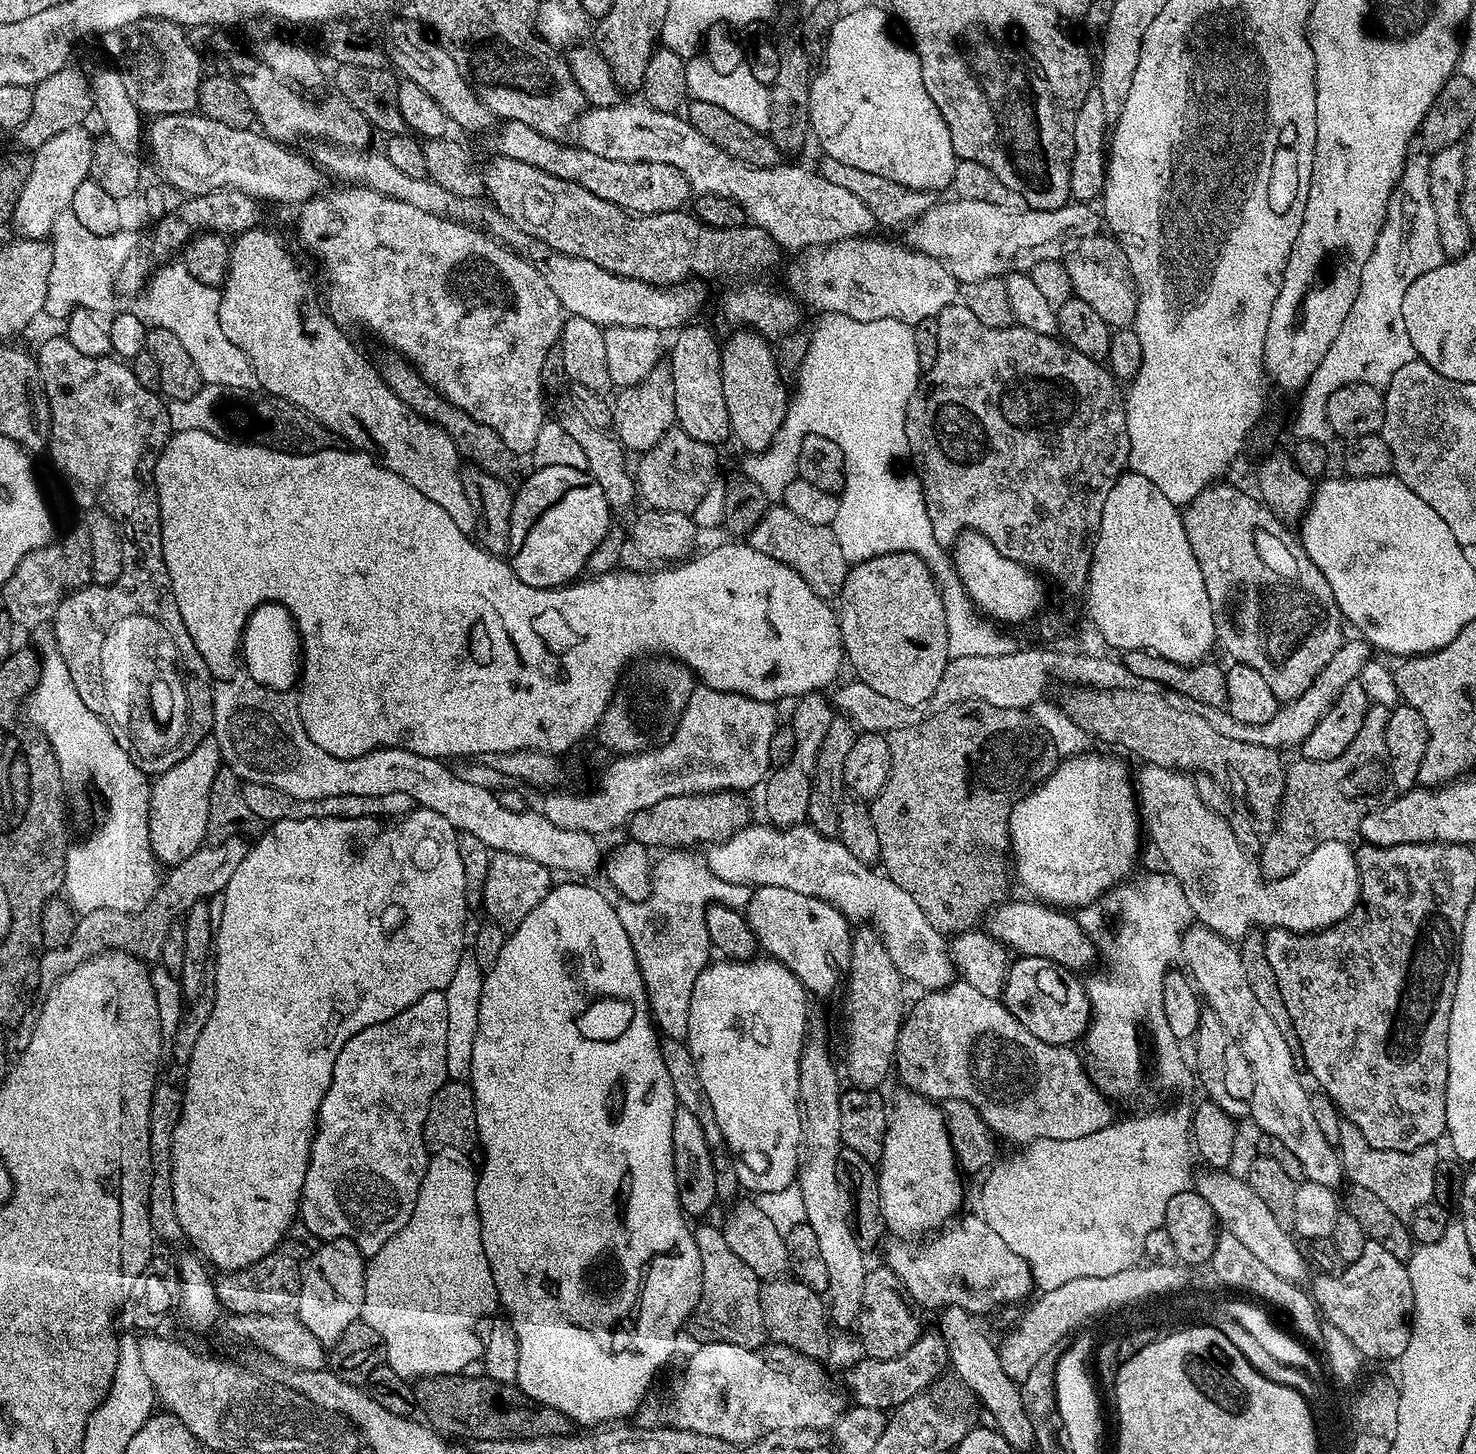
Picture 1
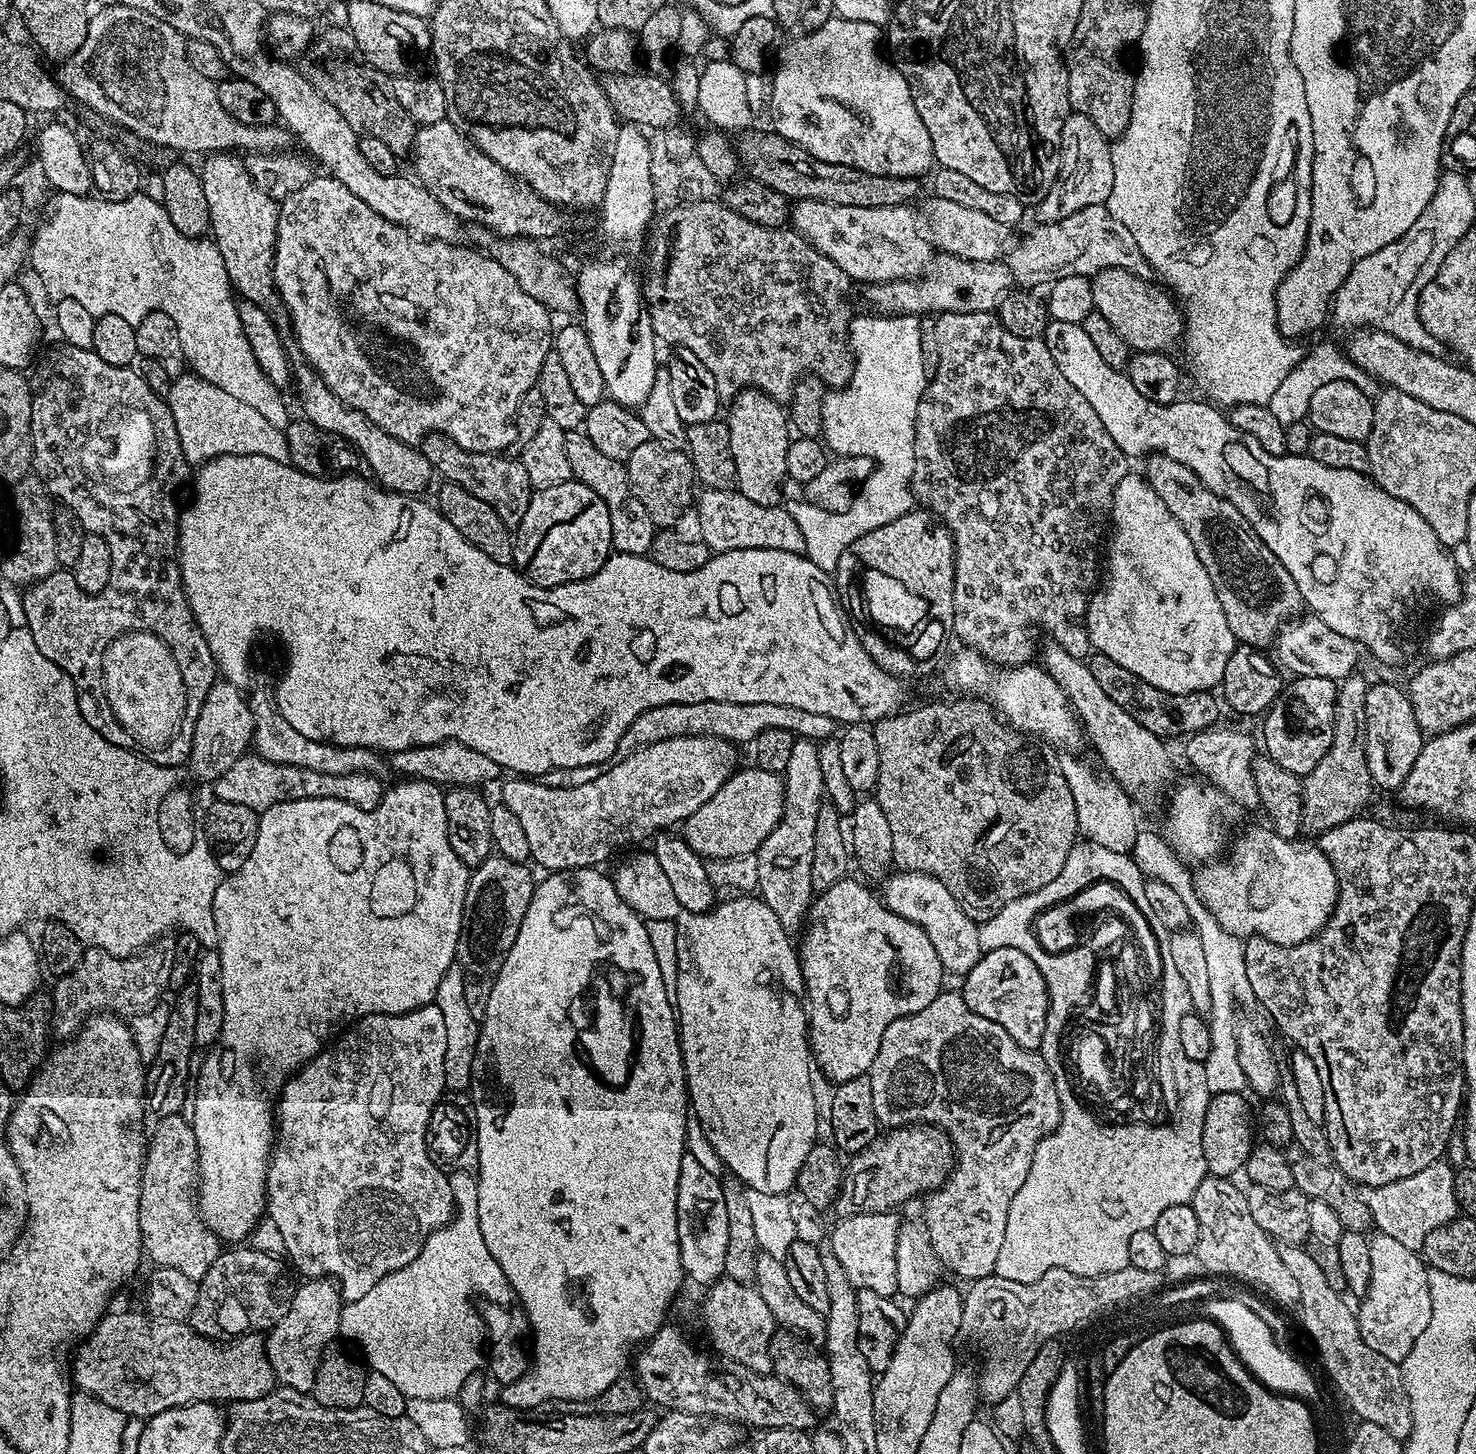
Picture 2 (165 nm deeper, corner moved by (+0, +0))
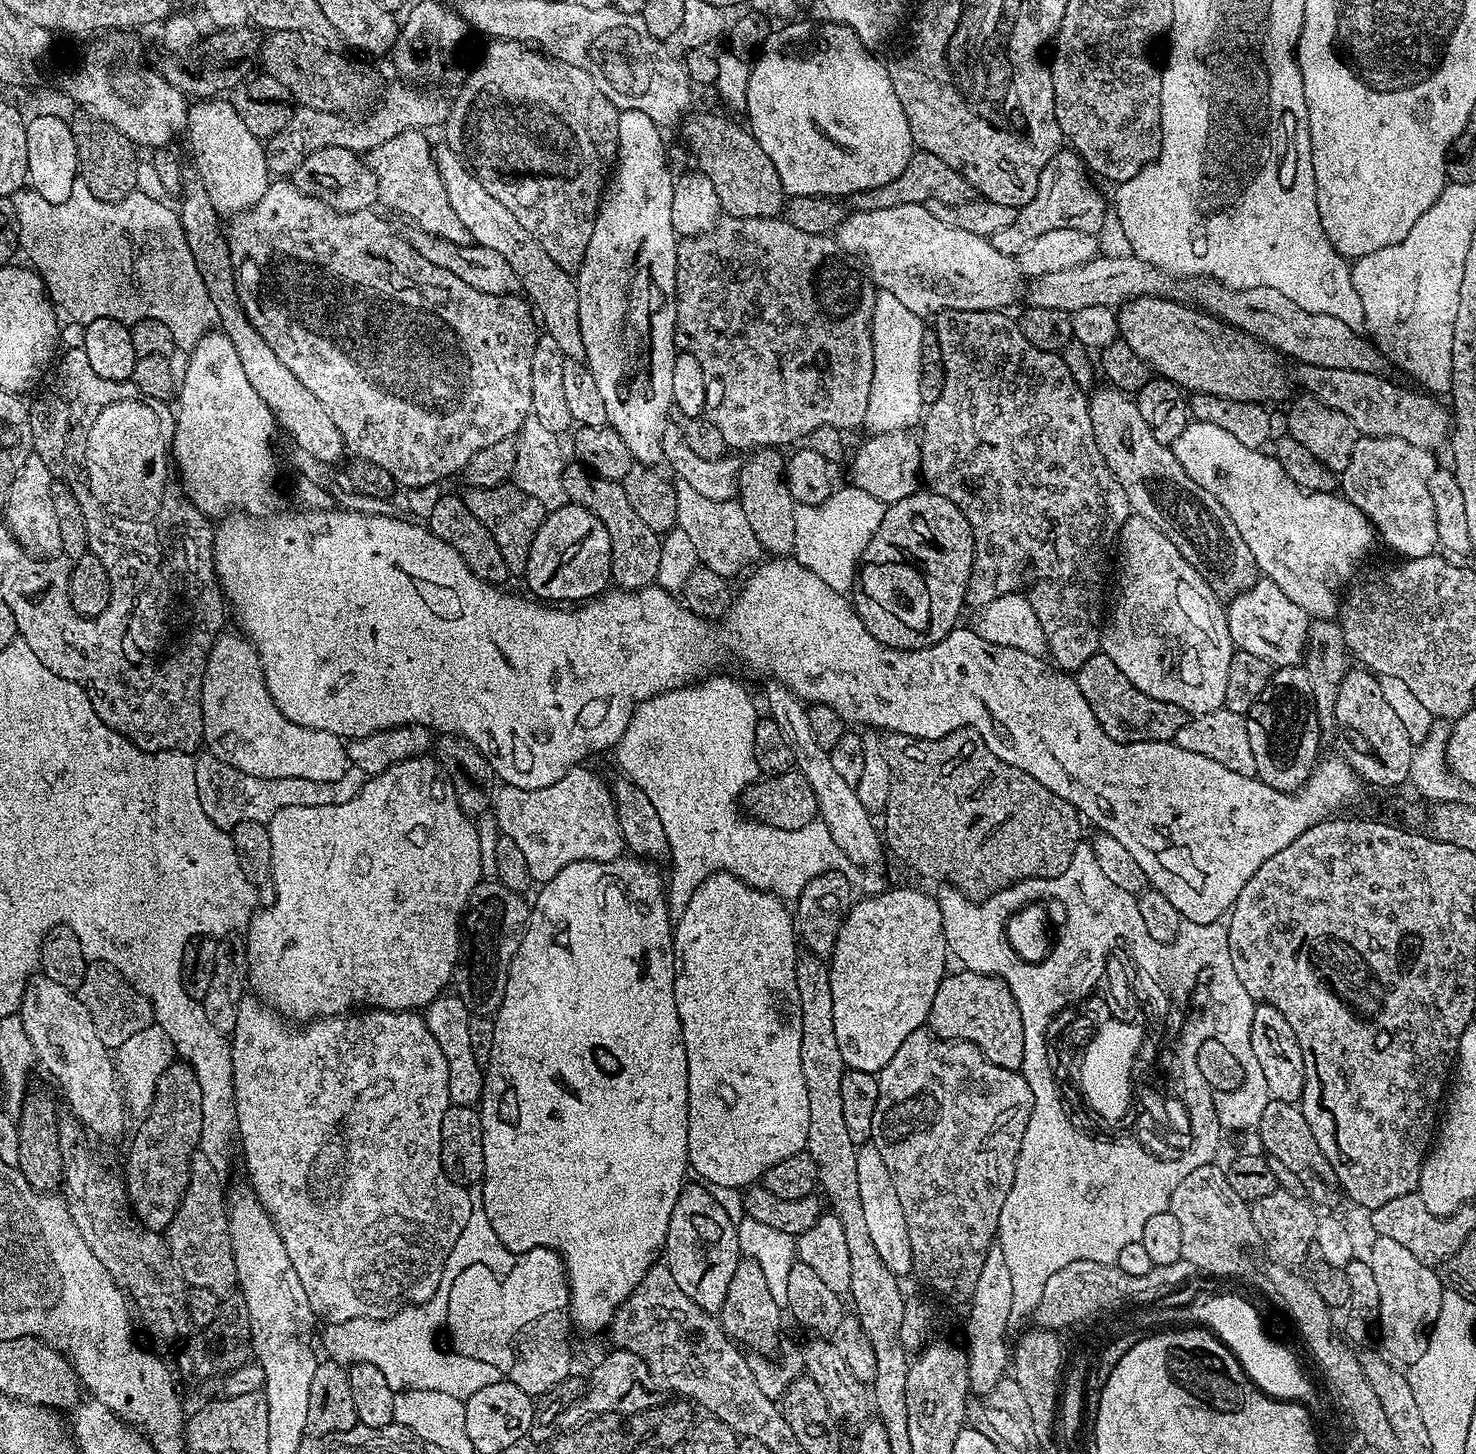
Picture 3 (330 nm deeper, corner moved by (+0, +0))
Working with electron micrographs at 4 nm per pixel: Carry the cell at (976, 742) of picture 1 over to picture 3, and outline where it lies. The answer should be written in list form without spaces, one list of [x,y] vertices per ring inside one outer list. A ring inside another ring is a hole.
[[[959,728],[937,740],[919,740],[916,736],[889,732],[883,737],[882,743],[886,763],[890,765],[890,798],[882,813],[882,819],[884,819],[882,839],[887,851],[889,853],[892,851],[906,867],[913,868],[914,871],[921,872],[924,876],[929,876],[934,880],[933,882],[952,884],[962,895],[975,901],[982,901],[996,891],[1018,883],[1022,879],[1050,879],[1052,876],[1062,874],[1066,870],[1066,866],[1070,866],[1070,858],[1074,858],[1074,850],[1082,843],[1080,813],[1074,806],[1070,806],[1070,802],[1066,802],[1050,790],[1046,790],[1046,786],[1042,786],[1042,782],[1038,782],[1030,774],[999,760],[990,750],[990,746],[986,746],[982,734],[976,729]]]

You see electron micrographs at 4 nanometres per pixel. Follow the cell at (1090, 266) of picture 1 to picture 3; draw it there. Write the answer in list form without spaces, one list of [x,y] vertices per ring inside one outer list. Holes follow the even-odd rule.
[[[1133,296],[1131,300],[1119,305],[1118,319],[1119,339],[1124,340],[1126,346],[1130,346],[1130,350],[1134,350],[1145,360],[1153,373],[1159,374],[1163,379],[1173,380],[1179,388],[1189,393],[1205,392],[1231,400],[1276,402],[1288,388],[1290,372],[1284,369],[1285,361],[1275,348],[1269,348],[1251,332],[1244,332],[1241,328],[1226,323],[1219,316],[1197,310],[1179,299],[1166,296]]]

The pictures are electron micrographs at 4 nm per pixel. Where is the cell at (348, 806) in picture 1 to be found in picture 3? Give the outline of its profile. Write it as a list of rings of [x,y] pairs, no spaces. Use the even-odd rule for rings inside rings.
[[[207,750],[201,753],[201,756],[195,757],[196,797],[206,818],[210,818],[210,822],[214,822],[221,830],[230,830],[243,820],[267,822],[276,813],[276,809],[286,806],[330,806],[350,802],[350,798],[358,794],[366,779],[365,772],[349,766],[342,778],[334,778],[334,782],[310,782],[310,778],[263,780],[224,764]]]

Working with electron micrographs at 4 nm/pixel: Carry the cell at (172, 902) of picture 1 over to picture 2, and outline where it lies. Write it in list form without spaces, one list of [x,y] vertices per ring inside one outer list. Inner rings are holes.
[[[165,934],[159,940],[152,941],[151,945],[143,952],[129,956],[112,956],[101,948],[89,947],[79,966],[67,976],[59,977],[55,981],[56,989],[52,992],[52,1008],[56,1011],[56,1032],[60,1038],[68,1038],[73,1035],[93,1014],[115,1014],[121,1018],[131,1018],[138,1012],[145,1012],[147,1008],[153,1007],[156,1000],[163,992],[169,991],[170,966],[174,958],[175,939]]]

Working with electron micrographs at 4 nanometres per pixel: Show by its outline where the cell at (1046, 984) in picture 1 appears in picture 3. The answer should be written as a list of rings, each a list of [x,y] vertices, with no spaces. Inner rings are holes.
[[[957,970],[958,972],[945,975],[944,981],[938,986],[938,994],[934,994],[934,1002],[930,1006],[930,1014],[926,1021],[927,1027],[930,1029],[933,1037],[941,1040],[965,1040],[974,1046],[978,1046],[982,1050],[982,1054],[994,1066],[1002,1066],[1003,1068],[1010,1068],[1013,1070],[1019,1069],[1022,1062],[1023,1052],[1023,1028],[1022,1018],[1019,1017],[1018,1006],[1015,1005],[1014,998],[1011,996],[1010,990],[998,977],[986,976],[982,973],[974,973],[967,970]]]

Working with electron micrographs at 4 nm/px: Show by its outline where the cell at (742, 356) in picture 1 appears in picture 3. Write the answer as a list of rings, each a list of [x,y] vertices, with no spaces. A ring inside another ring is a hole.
[[[756,450],[747,461],[743,461],[740,469],[740,487],[738,503],[746,514],[746,522],[750,522],[750,530],[754,530],[754,538],[758,538],[761,549],[776,558],[784,558],[794,549],[794,510],[798,506],[792,499],[788,483],[784,480],[785,457],[776,450]]]

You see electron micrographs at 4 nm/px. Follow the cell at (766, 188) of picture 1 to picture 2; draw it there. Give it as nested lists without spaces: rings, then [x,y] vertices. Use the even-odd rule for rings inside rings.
[[[797,200],[790,208],[790,224],[806,237],[830,262],[834,262],[849,281],[862,280],[864,284],[884,283],[890,280],[910,280],[924,275],[934,259],[934,249],[927,235],[916,225],[911,207],[871,208],[870,206],[838,206],[817,200]]]

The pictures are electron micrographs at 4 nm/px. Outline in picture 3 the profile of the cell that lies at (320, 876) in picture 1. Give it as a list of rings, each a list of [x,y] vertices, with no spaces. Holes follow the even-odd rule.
[[[428,754],[411,756],[408,760],[391,764],[377,776],[368,776],[358,794],[350,798],[350,802],[330,806],[286,806],[276,809],[276,813],[266,822],[272,863],[270,888],[276,893],[272,896],[272,905],[265,912],[257,911],[251,917],[253,920],[248,924],[248,937],[244,940],[244,956],[248,959],[248,984],[253,988],[249,989],[256,999],[292,1022],[307,1022],[322,1016],[344,1014],[357,1006],[368,1010],[381,1008],[387,1012],[427,1009],[428,1005],[447,989],[444,988],[447,984],[449,987],[453,979],[460,954],[462,913],[468,906],[470,890],[482,879],[480,832],[472,824],[475,823],[465,815],[459,803],[450,795],[439,764]]]

